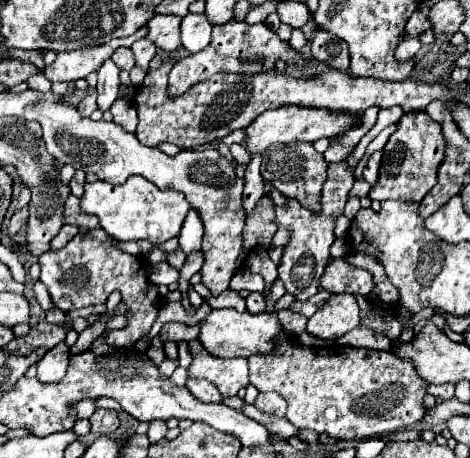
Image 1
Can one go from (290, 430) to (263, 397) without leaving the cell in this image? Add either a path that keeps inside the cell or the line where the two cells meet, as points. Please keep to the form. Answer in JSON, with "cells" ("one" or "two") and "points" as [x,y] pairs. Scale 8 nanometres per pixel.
{"cells":"two","points":[[254,405],[255,409],[258,409],[263,413],[273,414],[274,416],[280,418],[285,417]]}

